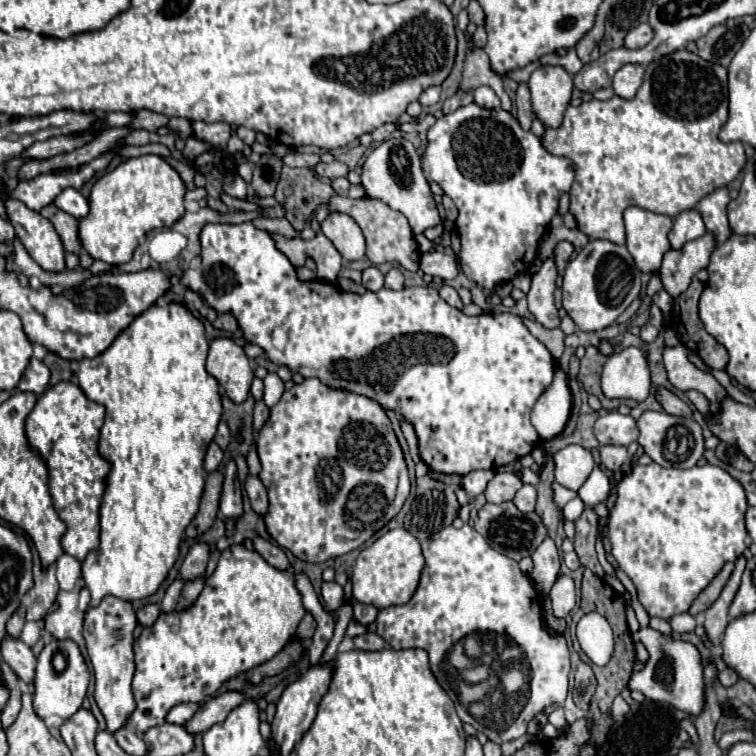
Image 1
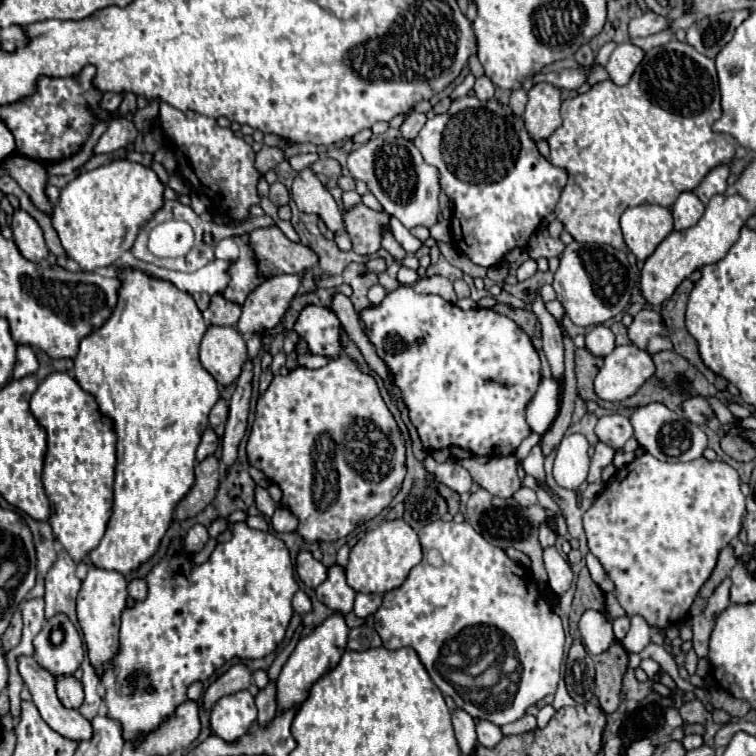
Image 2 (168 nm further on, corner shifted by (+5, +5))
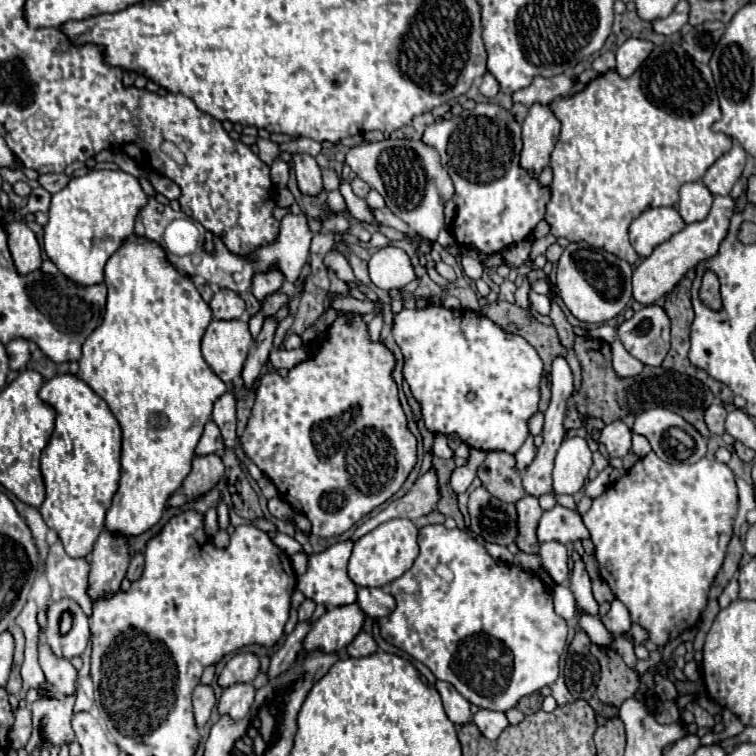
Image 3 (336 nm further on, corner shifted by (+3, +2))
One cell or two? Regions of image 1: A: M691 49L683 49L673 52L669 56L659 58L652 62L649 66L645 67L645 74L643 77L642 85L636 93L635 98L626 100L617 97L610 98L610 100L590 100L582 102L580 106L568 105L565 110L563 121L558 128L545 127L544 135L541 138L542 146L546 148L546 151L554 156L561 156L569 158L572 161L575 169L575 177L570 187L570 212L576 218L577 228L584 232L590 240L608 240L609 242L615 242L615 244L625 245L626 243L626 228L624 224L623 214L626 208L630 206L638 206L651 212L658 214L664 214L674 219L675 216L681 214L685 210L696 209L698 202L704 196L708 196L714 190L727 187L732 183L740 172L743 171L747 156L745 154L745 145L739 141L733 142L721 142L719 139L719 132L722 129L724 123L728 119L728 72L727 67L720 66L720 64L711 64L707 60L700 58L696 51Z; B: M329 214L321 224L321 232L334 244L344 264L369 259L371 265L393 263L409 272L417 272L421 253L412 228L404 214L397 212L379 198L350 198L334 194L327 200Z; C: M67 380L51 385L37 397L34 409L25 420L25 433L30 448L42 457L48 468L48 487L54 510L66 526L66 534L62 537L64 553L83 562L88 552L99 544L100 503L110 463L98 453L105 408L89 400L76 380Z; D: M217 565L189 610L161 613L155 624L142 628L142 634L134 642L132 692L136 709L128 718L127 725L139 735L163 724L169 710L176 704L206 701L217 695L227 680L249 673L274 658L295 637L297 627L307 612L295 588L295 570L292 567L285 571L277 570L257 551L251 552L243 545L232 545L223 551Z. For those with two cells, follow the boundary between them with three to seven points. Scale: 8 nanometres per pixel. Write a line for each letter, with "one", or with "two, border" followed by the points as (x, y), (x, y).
A: one
B: two, border (330, 213), (343, 212), (355, 221), (363, 234), (366, 257)
C: one
D: one

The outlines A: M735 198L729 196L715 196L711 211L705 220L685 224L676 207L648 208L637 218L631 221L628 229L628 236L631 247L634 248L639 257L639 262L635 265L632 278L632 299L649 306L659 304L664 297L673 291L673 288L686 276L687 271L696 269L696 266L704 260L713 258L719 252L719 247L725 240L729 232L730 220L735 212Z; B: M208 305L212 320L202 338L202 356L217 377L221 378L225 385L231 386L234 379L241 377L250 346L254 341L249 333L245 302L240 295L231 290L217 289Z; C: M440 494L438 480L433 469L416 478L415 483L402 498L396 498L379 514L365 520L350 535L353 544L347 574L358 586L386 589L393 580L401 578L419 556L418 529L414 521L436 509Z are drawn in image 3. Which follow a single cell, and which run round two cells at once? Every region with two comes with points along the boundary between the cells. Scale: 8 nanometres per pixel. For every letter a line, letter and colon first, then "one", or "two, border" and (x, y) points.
A: two, border (685, 224), (680, 230), (659, 243), (647, 257), (639, 260)
B: two, border (246, 318), (229, 319), (212, 319)
C: two, border (413, 521), (404, 517), (393, 517), (379, 523), (353, 544)

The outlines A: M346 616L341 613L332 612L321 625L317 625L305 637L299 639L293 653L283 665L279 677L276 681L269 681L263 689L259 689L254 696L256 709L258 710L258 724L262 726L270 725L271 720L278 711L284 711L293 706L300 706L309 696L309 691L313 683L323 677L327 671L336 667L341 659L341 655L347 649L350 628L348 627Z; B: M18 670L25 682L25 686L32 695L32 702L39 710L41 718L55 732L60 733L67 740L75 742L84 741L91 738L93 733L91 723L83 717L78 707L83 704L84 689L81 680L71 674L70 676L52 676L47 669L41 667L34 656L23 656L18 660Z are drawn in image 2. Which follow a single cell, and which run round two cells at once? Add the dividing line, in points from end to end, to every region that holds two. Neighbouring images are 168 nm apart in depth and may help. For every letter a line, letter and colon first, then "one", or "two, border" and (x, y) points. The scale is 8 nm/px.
A: two, border (276, 681), (276, 703), (278, 710)
B: two, border (54, 676), (55, 692), (58, 698), (67, 707), (76, 709)

